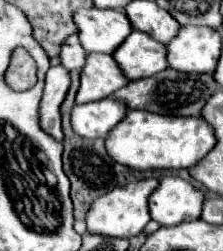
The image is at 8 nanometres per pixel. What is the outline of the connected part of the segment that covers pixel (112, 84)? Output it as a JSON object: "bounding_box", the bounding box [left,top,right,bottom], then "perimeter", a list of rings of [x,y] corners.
{"bounding_box":[76,54,126,104],"perimeter":[[[88,54],[86,66],[80,74],[80,90],[76,104],[86,104],[110,96],[114,90],[126,86],[126,78],[110,54]]]}

